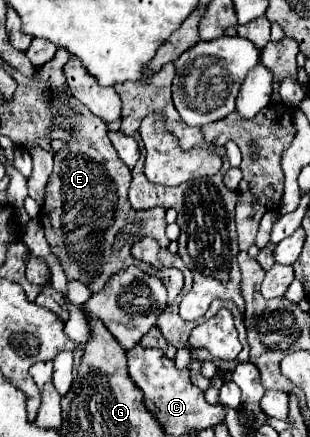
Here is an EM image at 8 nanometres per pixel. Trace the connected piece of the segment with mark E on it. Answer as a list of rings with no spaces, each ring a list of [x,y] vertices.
[[[70,99],[70,109],[66,115],[68,121],[62,121],[62,129],[72,133],[72,139],[66,141],[66,147],[56,153],[54,171],[50,175],[48,187],[46,187],[46,203],[40,211],[40,223],[46,233],[46,241],[52,249],[52,253],[62,261],[66,277],[78,279],[86,283],[92,293],[100,291],[110,275],[114,275],[120,269],[126,269],[128,265],[136,265],[145,273],[162,277],[168,289],[168,303],[176,299],[184,285],[184,277],[178,269],[170,267],[152,267],[140,263],[130,255],[128,243],[122,251],[114,253],[112,249],[106,251],[102,245],[98,245],[98,233],[88,235],[88,227],[98,227],[98,219],[104,219],[104,215],[128,215],[128,219],[142,219],[144,227],[138,237],[152,237],[158,241],[162,249],[168,249],[170,239],[166,237],[166,221],[164,221],[164,209],[152,207],[152,211],[134,211],[128,203],[128,185],[130,185],[130,169],[122,163],[118,157],[112,141],[108,139],[106,123],[92,115],[80,101]]]

